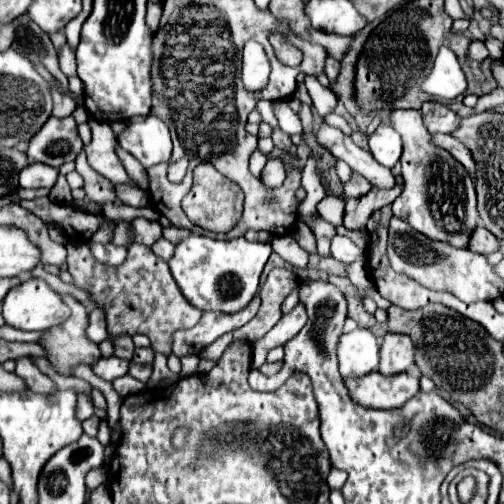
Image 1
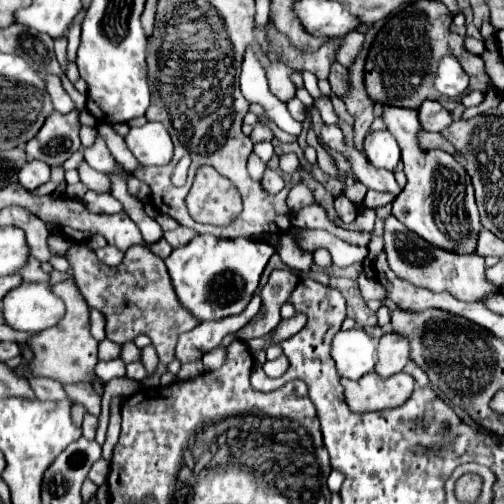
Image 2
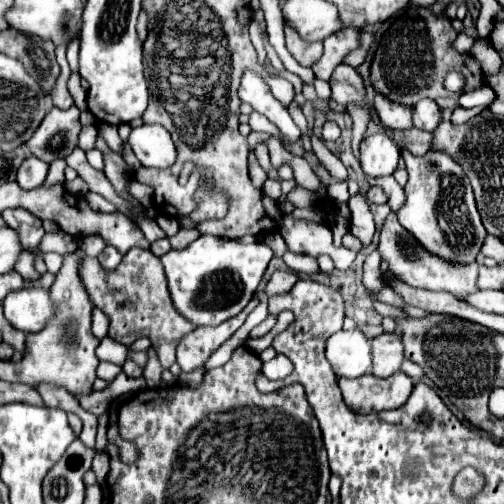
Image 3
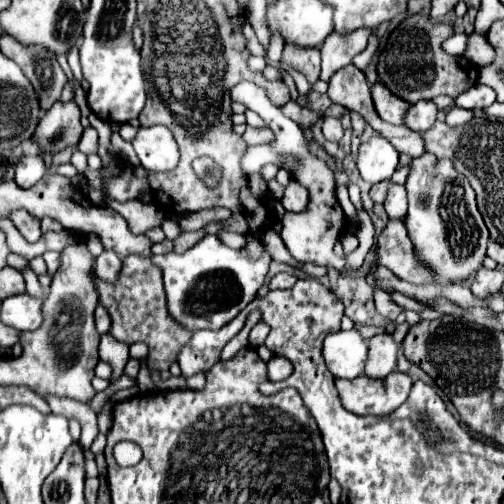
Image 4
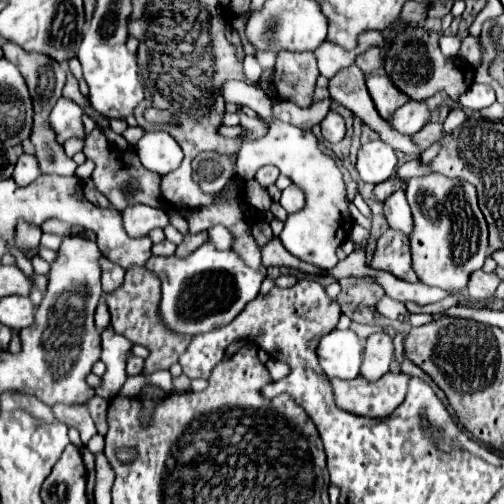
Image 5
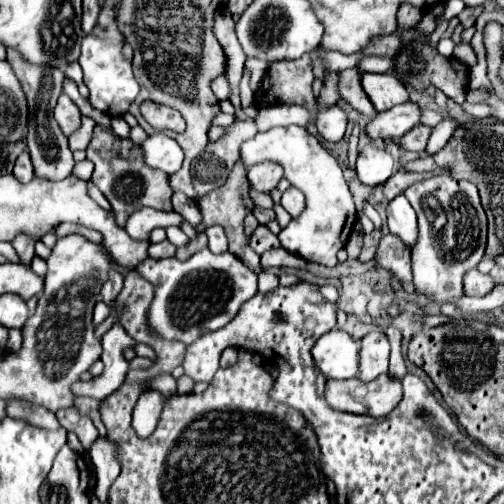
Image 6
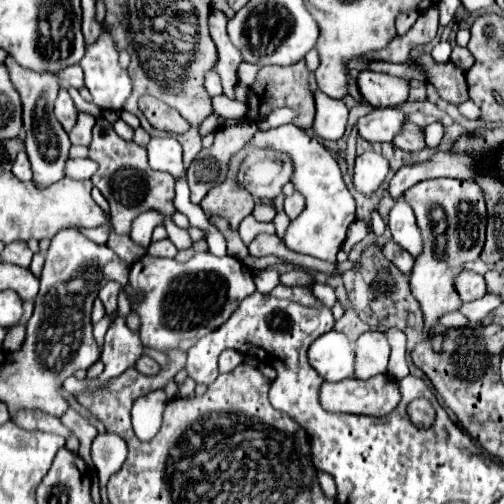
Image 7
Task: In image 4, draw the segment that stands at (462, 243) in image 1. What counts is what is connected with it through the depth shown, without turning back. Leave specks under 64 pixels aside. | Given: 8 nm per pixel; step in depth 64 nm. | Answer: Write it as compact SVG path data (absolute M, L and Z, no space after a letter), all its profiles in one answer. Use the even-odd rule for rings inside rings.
M374 82L370 90L372 100L376 100L376 112L380 114L380 118L390 124L400 124L402 114L408 110L408 102L392 96L392 92L388 92L388 88L384 88L384 84L380 82ZM428 152L414 158L410 168L406 180L408 218L404 224L416 248L416 258L430 268L438 284L456 284L472 278L486 258L488 228L478 208L474 208L470 182L452 168L450 160L436 160L436 156Z

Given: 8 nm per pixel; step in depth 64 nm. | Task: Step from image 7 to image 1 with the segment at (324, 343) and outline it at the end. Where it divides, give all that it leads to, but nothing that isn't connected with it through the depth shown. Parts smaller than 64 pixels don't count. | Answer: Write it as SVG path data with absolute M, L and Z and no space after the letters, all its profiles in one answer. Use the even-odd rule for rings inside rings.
M356 328L340 336L336 354L342 378L360 378L378 370L380 342L368 328Z

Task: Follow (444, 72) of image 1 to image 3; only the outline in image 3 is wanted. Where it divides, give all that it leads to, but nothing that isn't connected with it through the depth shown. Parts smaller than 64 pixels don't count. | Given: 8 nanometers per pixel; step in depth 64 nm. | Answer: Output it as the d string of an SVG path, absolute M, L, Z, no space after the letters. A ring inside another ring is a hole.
M448 72L444 84L446 84L446 88L448 88L450 92L460 92L462 86L464 86L464 76L462 76L460 72Z

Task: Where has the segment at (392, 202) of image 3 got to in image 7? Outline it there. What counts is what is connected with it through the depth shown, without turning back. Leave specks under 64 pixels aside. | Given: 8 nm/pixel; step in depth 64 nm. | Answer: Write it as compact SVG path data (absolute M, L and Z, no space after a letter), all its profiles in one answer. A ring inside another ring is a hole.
M402 198L396 200L394 208L390 210L390 232L394 242L398 242L404 250L408 250L414 258L422 252L422 234L416 226L414 212L408 204L404 204Z

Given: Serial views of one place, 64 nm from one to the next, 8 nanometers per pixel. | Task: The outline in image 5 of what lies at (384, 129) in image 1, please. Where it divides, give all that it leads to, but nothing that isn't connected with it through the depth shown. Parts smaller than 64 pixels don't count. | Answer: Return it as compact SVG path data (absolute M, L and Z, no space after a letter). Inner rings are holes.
M372 140L368 144L362 144L356 170L364 182L380 184L394 176L396 162L396 154L388 144L384 144L382 140Z

